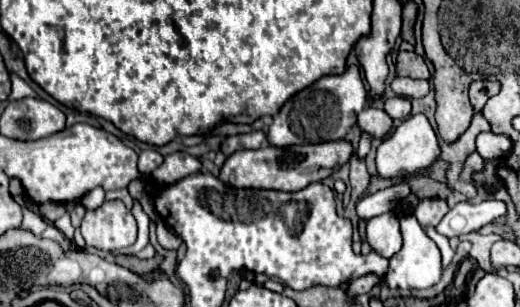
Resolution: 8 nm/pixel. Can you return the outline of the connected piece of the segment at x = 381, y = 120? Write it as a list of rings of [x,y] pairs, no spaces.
[[[366,107],[360,115],[358,115],[358,123],[362,133],[366,133],[372,139],[384,139],[390,131],[392,131],[392,117],[388,117],[388,113],[380,107]]]

